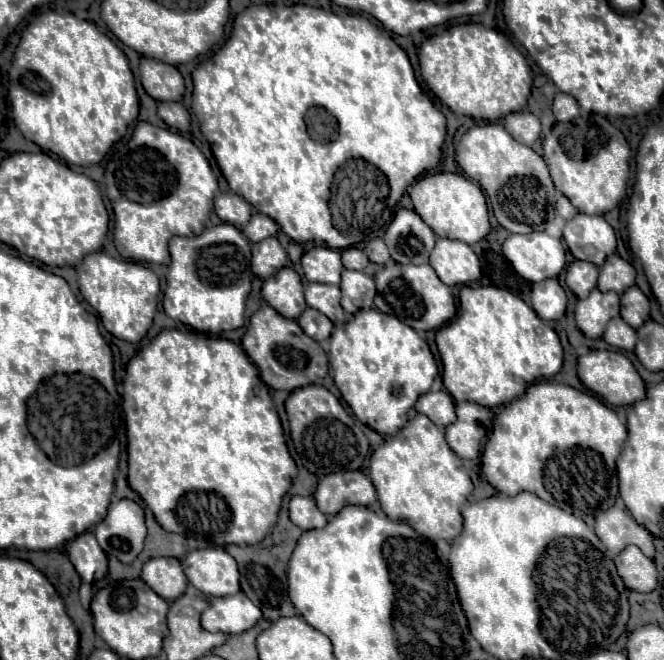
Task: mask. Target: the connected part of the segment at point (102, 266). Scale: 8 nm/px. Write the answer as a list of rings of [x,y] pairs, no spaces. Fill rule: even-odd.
[[[91,252],[77,268],[77,276],[81,294],[99,312],[103,326],[113,336],[127,342],[139,342],[147,334],[159,296],[159,280],[147,266],[117,260],[107,252]]]

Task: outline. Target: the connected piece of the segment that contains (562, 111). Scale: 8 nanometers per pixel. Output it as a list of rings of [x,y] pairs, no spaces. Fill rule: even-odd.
[[[557,92],[553,100],[553,114],[559,122],[569,122],[579,116],[579,104],[571,94]]]

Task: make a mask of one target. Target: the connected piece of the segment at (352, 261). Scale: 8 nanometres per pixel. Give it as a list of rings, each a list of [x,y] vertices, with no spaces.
[[[345,248],[341,252],[341,258],[343,258],[343,266],[345,268],[355,268],[355,270],[363,270],[367,264],[369,264],[369,258],[363,250],[359,248]]]

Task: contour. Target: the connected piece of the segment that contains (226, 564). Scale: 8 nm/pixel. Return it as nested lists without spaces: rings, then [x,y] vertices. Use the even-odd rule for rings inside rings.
[[[201,548],[181,560],[189,582],[205,596],[229,596],[241,590],[233,556],[223,548]]]

